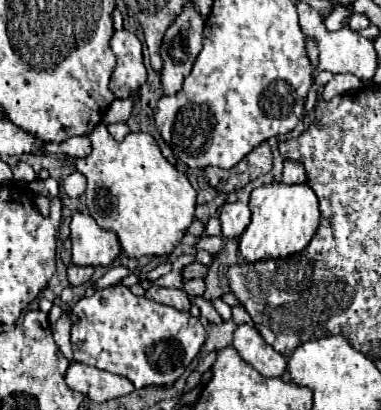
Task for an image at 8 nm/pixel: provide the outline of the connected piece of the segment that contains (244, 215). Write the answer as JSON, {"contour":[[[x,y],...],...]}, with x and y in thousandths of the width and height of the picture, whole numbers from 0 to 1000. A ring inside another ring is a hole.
{"contour":[[[638,490],[622,495],[591,495],[580,505],[580,563],[601,583],[622,583],[648,559],[648,544],[659,544],[659,515],[654,500]]]}

